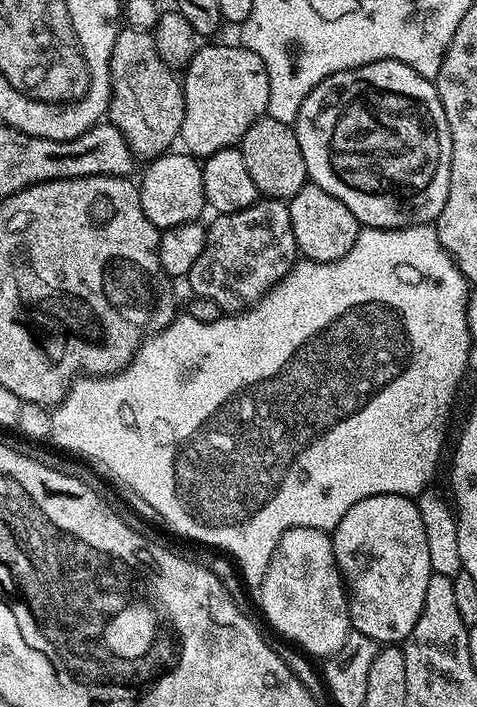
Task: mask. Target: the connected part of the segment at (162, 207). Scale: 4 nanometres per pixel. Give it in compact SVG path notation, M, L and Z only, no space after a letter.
M191 155L157 156L144 172L140 184L138 180L138 207L144 216L158 230L176 228L180 224L190 224L197 219L200 211L205 211L204 187L201 180L201 165Z

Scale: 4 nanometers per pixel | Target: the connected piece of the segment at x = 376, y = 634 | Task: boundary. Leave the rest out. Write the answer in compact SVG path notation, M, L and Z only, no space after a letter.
M398 492L362 498L342 514L330 539L336 567L352 579L348 604L351 627L384 646L403 642L418 620L426 582L433 573L415 499Z

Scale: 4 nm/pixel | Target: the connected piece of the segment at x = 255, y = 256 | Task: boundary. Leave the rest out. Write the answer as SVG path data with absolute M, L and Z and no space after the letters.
M260 198L241 212L225 212L215 219L207 225L204 249L188 271L186 283L194 295L217 304L224 312L239 314L261 300L297 263L288 205L282 200Z

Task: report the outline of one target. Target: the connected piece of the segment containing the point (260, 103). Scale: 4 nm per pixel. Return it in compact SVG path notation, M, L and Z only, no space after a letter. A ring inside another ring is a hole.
M232 44L197 47L182 72L182 115L179 139L196 158L239 145L246 130L268 111L269 82L266 66L258 54ZM184 75L184 76L183 76Z

